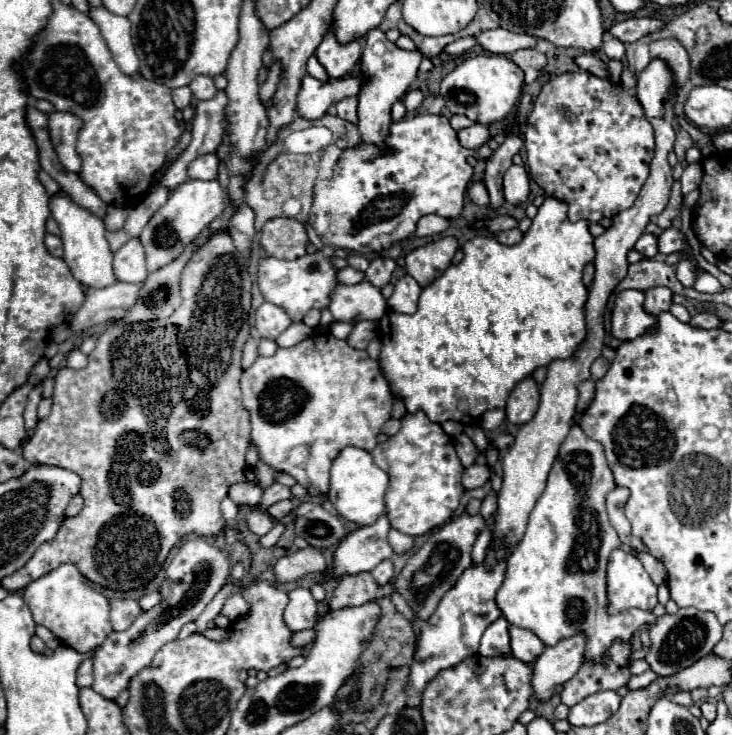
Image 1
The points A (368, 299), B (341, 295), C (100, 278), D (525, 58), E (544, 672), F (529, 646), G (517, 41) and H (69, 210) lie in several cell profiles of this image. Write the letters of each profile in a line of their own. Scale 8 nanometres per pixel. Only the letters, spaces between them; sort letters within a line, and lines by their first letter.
A B
C H
D
E
F
G

